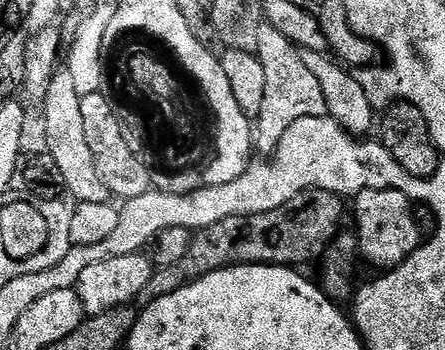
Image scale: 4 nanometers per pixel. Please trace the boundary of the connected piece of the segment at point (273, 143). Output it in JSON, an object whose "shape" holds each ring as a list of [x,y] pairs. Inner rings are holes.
{"shape":[[[260,22],[257,29],[257,49],[255,54],[265,69],[265,102],[261,104],[261,113],[257,116],[257,134],[253,143],[258,154],[263,157],[274,156],[279,148],[285,129],[301,117],[321,117],[327,115],[325,93],[321,93],[321,81],[309,73],[303,60],[303,51],[281,35],[269,22]]]}

